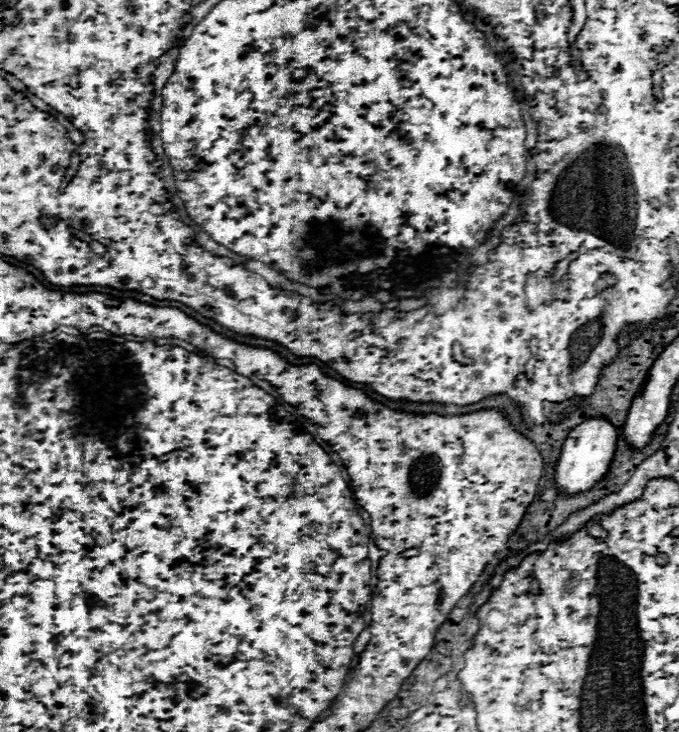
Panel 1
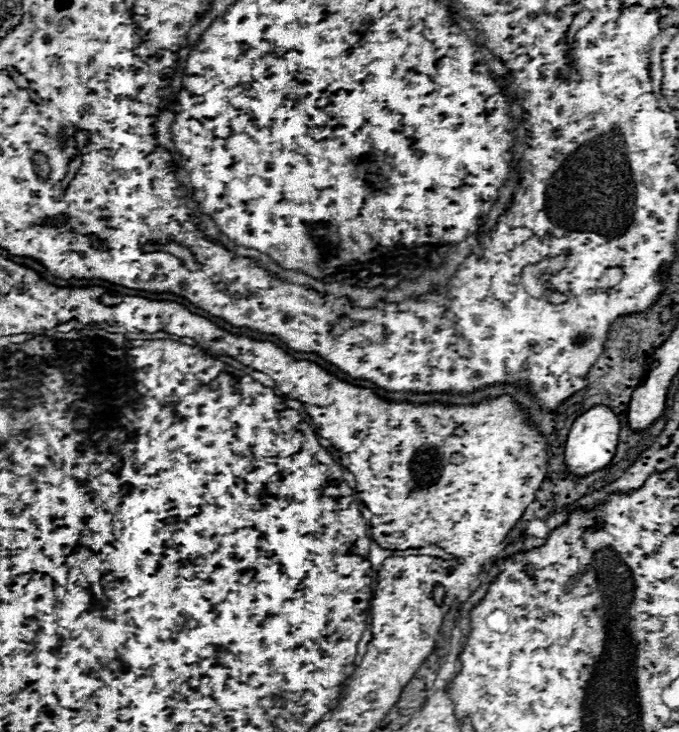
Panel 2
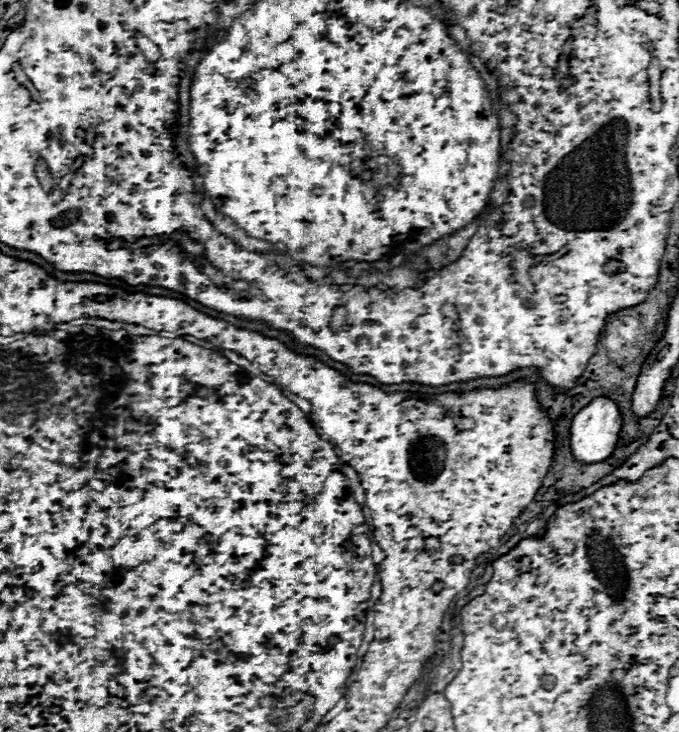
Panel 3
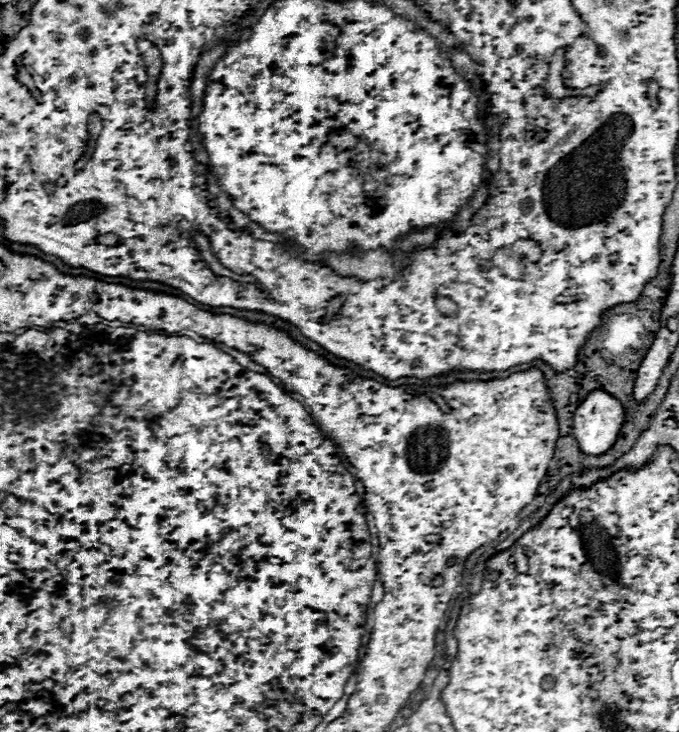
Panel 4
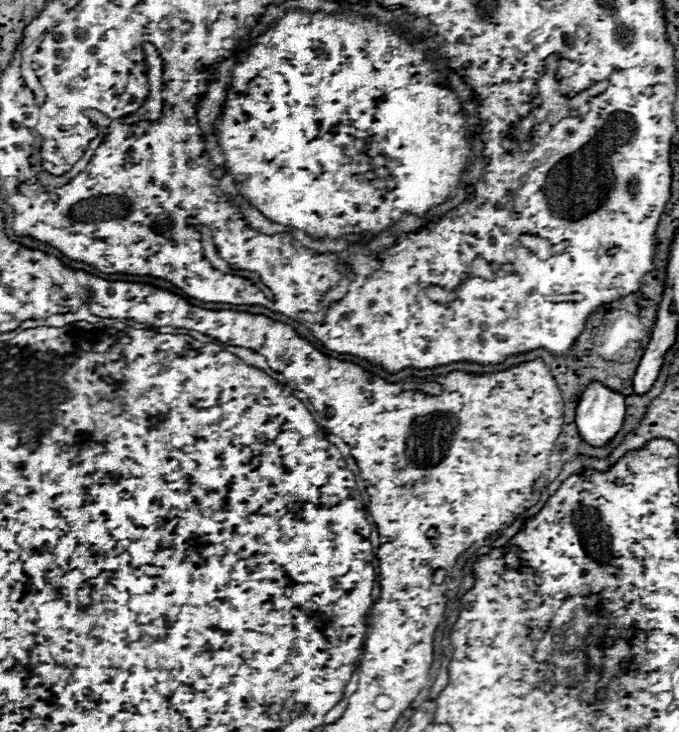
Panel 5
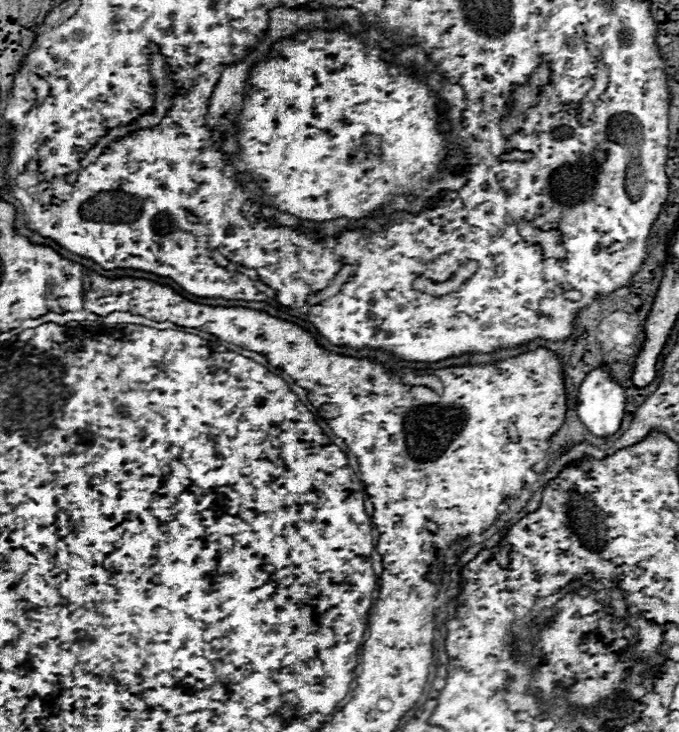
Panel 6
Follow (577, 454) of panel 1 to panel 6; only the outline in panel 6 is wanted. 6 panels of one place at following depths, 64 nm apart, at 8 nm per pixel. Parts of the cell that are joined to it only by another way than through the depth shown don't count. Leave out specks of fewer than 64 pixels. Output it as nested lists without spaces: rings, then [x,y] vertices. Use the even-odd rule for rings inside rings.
[[[596,368],[584,378],[580,392],[578,392],[578,418],[592,436],[606,438],[606,436],[616,434],[620,430],[620,424],[624,418],[624,408],[626,408],[624,388],[618,386],[616,382],[612,382],[604,370]]]

